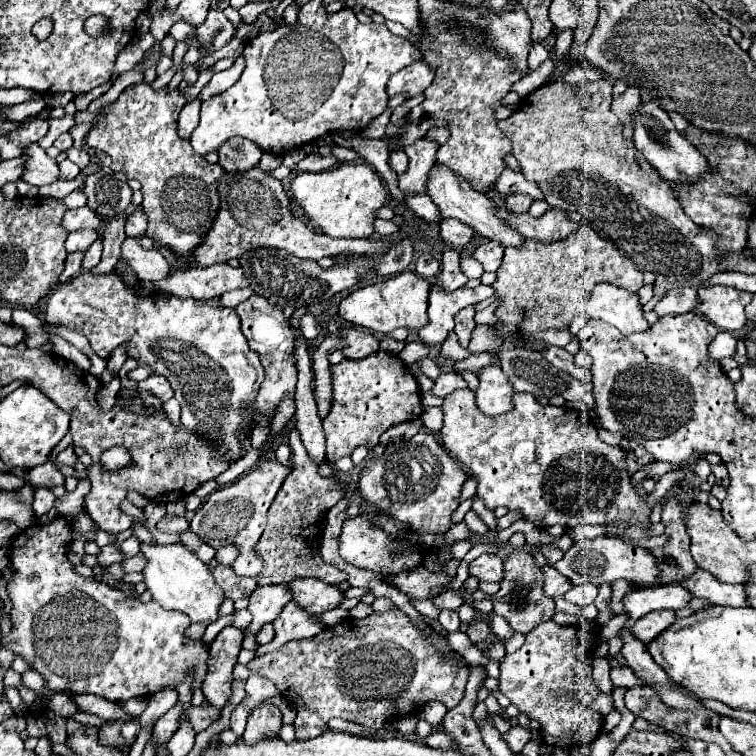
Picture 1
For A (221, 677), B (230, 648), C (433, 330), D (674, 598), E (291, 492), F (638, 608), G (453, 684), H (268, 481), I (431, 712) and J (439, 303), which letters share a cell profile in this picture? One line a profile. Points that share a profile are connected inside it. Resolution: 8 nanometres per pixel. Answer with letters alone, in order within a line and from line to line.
A B
C J
D F
E
G
H
I

